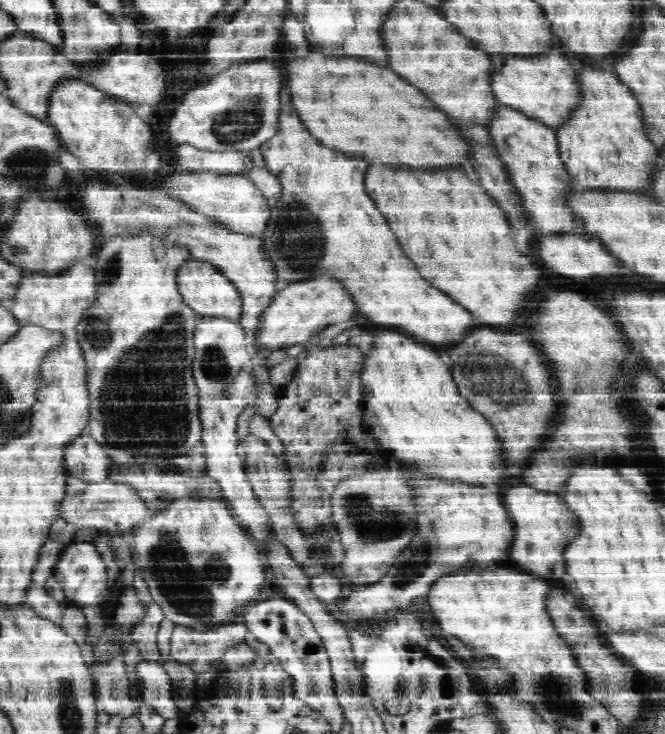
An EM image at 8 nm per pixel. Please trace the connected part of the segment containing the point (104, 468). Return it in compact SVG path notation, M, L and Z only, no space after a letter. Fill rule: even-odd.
M89 432L70 442L65 453L66 467L72 476L90 480L92 483L104 482L112 476L114 459L110 457L105 446Z

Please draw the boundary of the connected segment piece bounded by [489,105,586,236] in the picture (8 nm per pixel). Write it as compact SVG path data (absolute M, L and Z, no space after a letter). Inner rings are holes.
M503 105L498 118L490 124L498 153L503 157L507 170L512 173L516 187L523 195L526 209L534 227L544 235L584 233L586 217L573 205L575 194L572 175L561 158L558 130L531 119L515 108Z

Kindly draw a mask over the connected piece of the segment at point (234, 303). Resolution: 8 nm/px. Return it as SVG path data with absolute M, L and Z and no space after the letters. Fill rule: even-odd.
M196 259L182 267L178 285L180 285L182 297L188 305L194 307L204 317L226 317L233 321L239 321L242 310L244 310L244 303L242 303L242 293L232 279L208 261Z

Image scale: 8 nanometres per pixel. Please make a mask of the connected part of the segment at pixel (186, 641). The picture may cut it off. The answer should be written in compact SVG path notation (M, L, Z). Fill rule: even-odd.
M234 622L224 626L222 630L214 630L214 634L198 634L184 626L173 630L169 654L182 662L192 662L200 672L206 662L224 654L226 648L244 644L248 636L246 622Z

